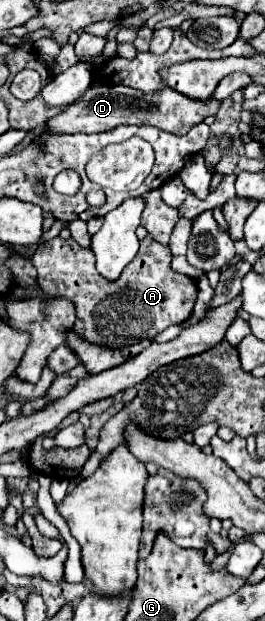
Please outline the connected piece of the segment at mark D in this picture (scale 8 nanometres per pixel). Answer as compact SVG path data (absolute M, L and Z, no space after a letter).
M123 84L97 86L97 88L89 88L81 96L81 100L77 100L77 104L67 106L67 110L61 116L51 118L47 122L47 128L51 128L53 132L59 132L59 134L73 134L73 132L93 134L93 132L113 130L121 124L137 124L137 126L151 124L151 126L171 132L171 134L185 134L185 132L189 132L187 128L201 124L205 120L205 116L217 114L219 106L221 106L221 102L217 102L217 100L207 100L207 102L189 100L187 96L181 96L179 92L175 92L171 88L163 88L161 92L155 92L155 94L145 94L145 92L137 92Z

